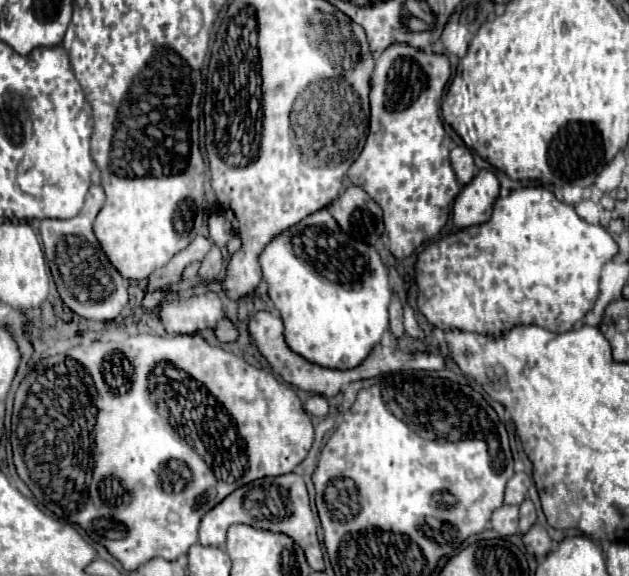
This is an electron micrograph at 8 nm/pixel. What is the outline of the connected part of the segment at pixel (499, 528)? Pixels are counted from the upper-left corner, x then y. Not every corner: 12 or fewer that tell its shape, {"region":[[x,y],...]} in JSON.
{"region":[[502,505],[492,529],[502,537],[518,533],[518,507]]}

